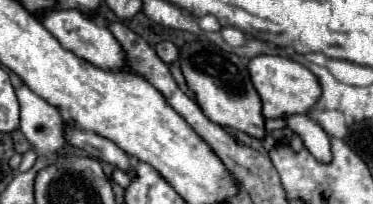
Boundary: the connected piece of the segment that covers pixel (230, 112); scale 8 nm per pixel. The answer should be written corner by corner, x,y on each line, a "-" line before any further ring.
195,40
185,42
179,48
179,64
189,90
193,92
197,104
211,122
223,128
245,132
253,138
265,136
265,118
261,114
259,94
255,92
249,80
249,72
237,54
219,50
219,46
215,46
213,42

